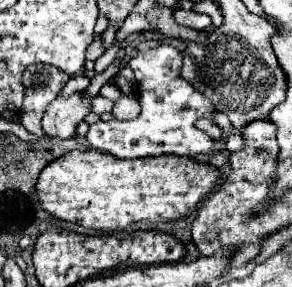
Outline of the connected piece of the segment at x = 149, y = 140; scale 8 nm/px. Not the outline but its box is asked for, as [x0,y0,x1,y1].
[85,43,217,159]

